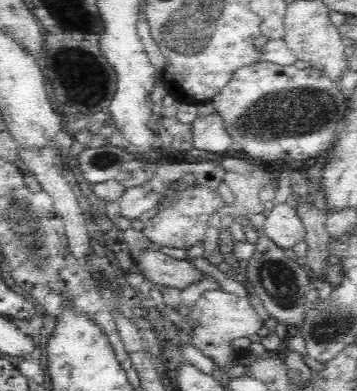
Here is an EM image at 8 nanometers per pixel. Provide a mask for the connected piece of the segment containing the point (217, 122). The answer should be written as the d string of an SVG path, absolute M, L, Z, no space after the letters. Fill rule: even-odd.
M217 113L204 119L197 118L192 123L192 149L217 154L221 158L228 152L230 143L223 121Z

